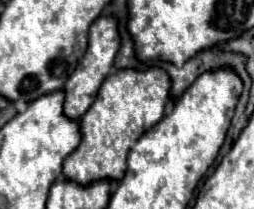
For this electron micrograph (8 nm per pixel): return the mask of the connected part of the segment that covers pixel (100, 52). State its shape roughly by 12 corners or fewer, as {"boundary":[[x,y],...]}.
{"boundary":[[96,19],[86,55],[64,85],[64,115],[80,119],[110,75],[116,19]]}

